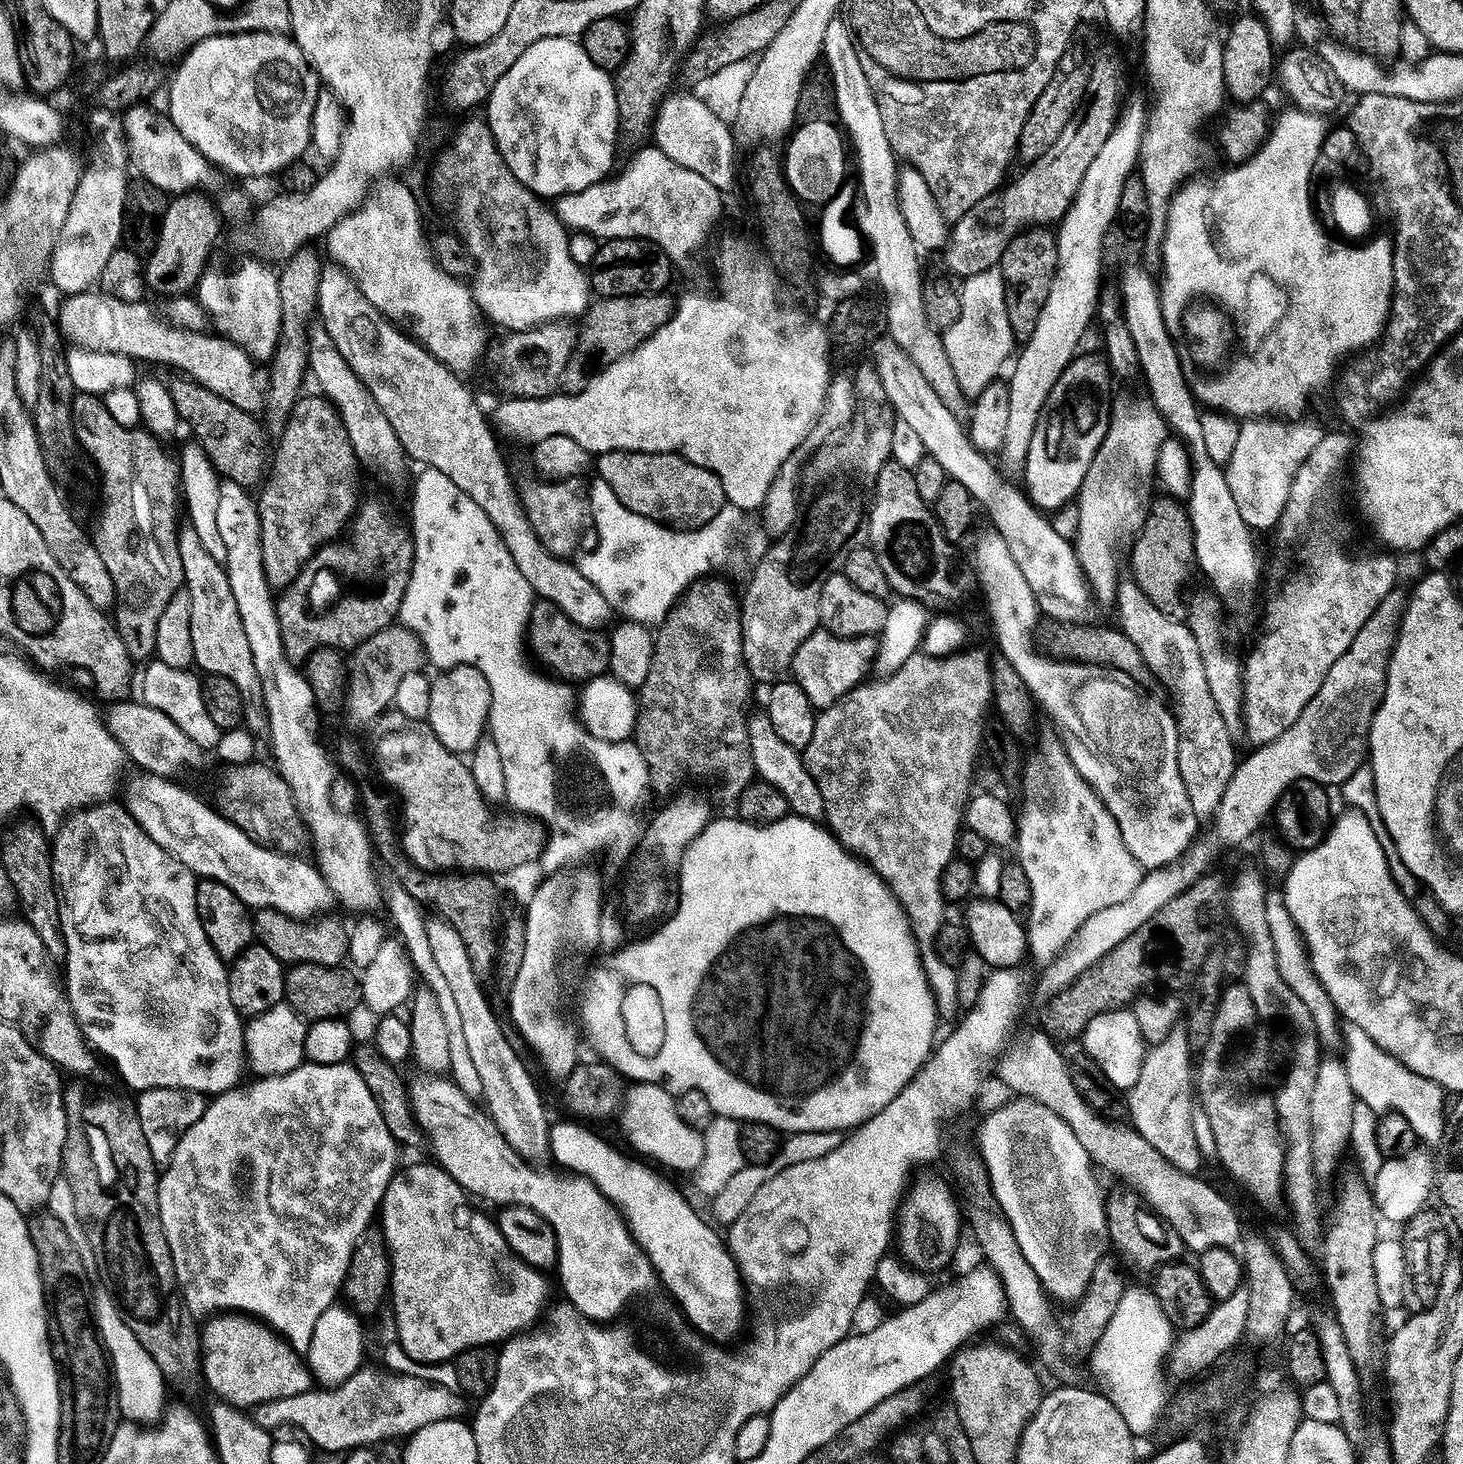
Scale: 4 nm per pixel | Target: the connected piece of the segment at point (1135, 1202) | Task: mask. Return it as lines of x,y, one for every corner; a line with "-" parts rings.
1120,1186
1122,1188
1114,1188
1111,1192
1107,1193
1105,1197
1105,1209
1107,1218
1107,1237
1111,1239
1113,1244
1120,1250
1119,1255
1134,1268
1142,1268
1146,1272
1153,1271
1164,1263
1173,1263
1184,1252
1184,1245
1177,1234
1172,1228
1165,1226
1165,1223
1156,1216
1147,1207
1139,1192
1130,1186

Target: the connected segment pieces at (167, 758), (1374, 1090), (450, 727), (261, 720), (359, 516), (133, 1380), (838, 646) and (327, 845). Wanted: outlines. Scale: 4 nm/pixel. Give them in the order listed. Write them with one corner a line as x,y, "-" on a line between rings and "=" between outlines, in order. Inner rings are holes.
116,702
112,709
109,710
108,716
106,712
106,723
110,734
124,750
125,757
129,761
132,760
137,764
140,772
149,772
152,776
166,776
169,778
179,777
179,772
183,768
200,768
204,764
205,749
198,746
198,742
194,742
190,738
186,738
186,734
182,734
182,730
178,730
178,726
170,718
166,718
166,714
162,714
162,710
158,710
154,706
137,702
137,704
120,704
124,702
=
1344,1020
1341,1023
1341,1032
1342,1032
1343,1043
1346,1045
1346,1049
1348,1048
1348,1053
1346,1053
1345,1056
1342,1056
1342,1065
1347,1072
1348,1080
1355,1094
1355,1097
1361,1103
1363,1101
1372,1111
1376,1112
1375,1115
1381,1116
1388,1111
1395,1111
1402,1114
1402,1116
1406,1118
1408,1122
1410,1122
1411,1129
1414,1130
1417,1139
1419,1139
1421,1143
1426,1142
1428,1144
1433,1144
1433,1146
1439,1145
1444,1138
1444,1126
1446,1123
1446,1118
1444,1115
1446,1110
1446,1104
1444,1108
1444,1096
1446,1097
1445,1089
1443,1089
1440,1084
1434,1083
1434,1081
1432,1081
1430,1078
1423,1078
1421,1075
1414,1074
1414,1072
1409,1070
1409,1068
1405,1067
1405,1065
1401,1063
1400,1060
1394,1058
1389,1052
1385,1052
1384,1050
1382,1050
1376,1043
1373,1042
1370,1036
1367,1035
1364,1030
1362,1030
1362,1026
1357,1026
1354,1024
1354,1022
=
459,664
433,675
431,681
430,710
426,721
428,727
432,729
438,742
446,746
446,750
457,754
471,753
480,736
486,732
488,707
492,701
486,678
474,666
=
189,524
178,531
179,558
182,561
183,589
190,595
190,640
194,647
193,663
207,675
218,675
230,679
238,687
243,704
243,727
254,736
264,736
268,732
268,715
265,712
261,678
254,667
250,644
238,616
237,603
230,590
228,574
223,563
211,557
199,541
=
361,499
356,514
350,521
350,527
346,532
347,536
348,540
340,538
331,544
324,544
322,547
316,549
316,553
300,567
300,573
282,589
276,600
276,613
278,613
278,626
280,627
280,634
282,636
282,646
288,659
293,662
304,662
308,657
308,653
318,650
319,647
351,650
356,645
362,643
364,639
370,638
371,635
378,633
384,627
390,627
397,617
399,617
404,591
410,582
410,574
412,573
412,534
409,525
407,523
399,524
398,521
391,520
388,517
388,508
382,501
=
95,1287
92,1292
92,1313
104,1347
105,1355
109,1359
110,1374
113,1385
116,1384
116,1402
120,1408
121,1416
125,1421
149,1425
157,1423
163,1415
166,1406
166,1390
168,1390
164,1375
161,1374
154,1358
147,1354
138,1338
134,1337
126,1322
122,1321
114,1306
113,1299
104,1288
=
829,635
827,639
824,648
812,642
804,644
792,659
794,679
802,686
802,690
806,690
806,698
810,698
812,707
817,710
829,708
836,701
849,695
850,686
861,679
859,676
863,674
864,667
867,664
869,667
870,661
878,651
876,636
855,636
849,640
842,640
839,636
=
308,808
308,816
303,820
311,845
314,846
314,862
335,901
359,912
372,910
372,907
381,904
382,886
373,875
376,860
364,820
359,815
344,814
336,808
328,813
320,812
320,808

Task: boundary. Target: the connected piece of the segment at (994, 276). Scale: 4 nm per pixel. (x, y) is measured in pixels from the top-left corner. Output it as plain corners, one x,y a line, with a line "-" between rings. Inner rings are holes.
997,267
963,279
958,319
943,331
942,339
949,350
952,364
957,370
964,369
964,366
974,367
978,360
978,352
985,362
990,364
1000,344
1013,343
1009,314
1006,312
1005,282

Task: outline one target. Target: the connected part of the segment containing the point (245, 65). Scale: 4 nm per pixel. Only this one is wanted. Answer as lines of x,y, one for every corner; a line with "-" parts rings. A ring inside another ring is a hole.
275,32
215,35
191,46
178,63
171,82
170,79
168,82
166,115
210,164
240,178
274,176
298,162
309,149
320,79
302,49
289,35

